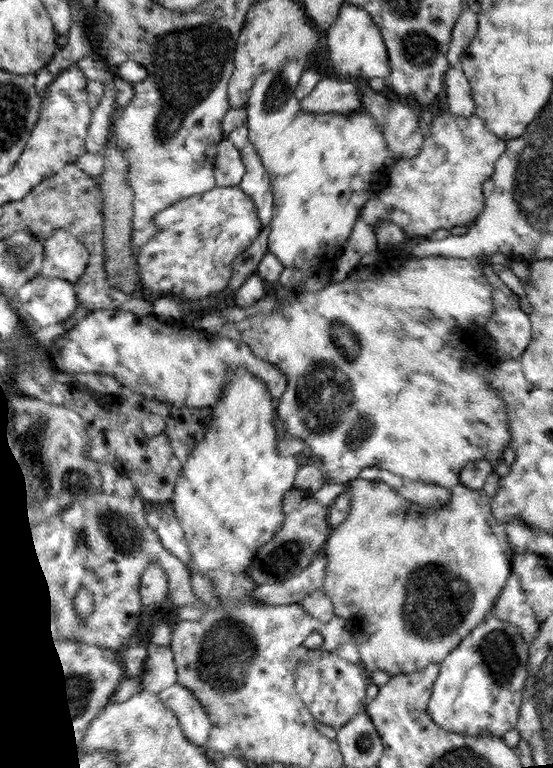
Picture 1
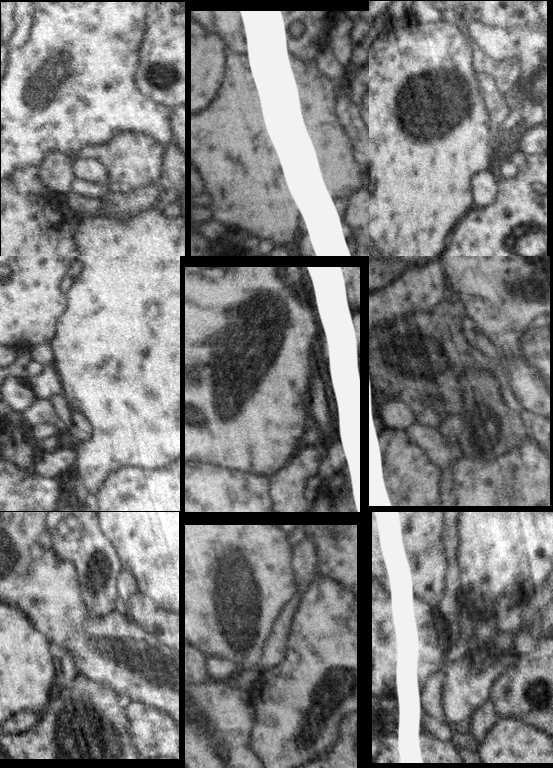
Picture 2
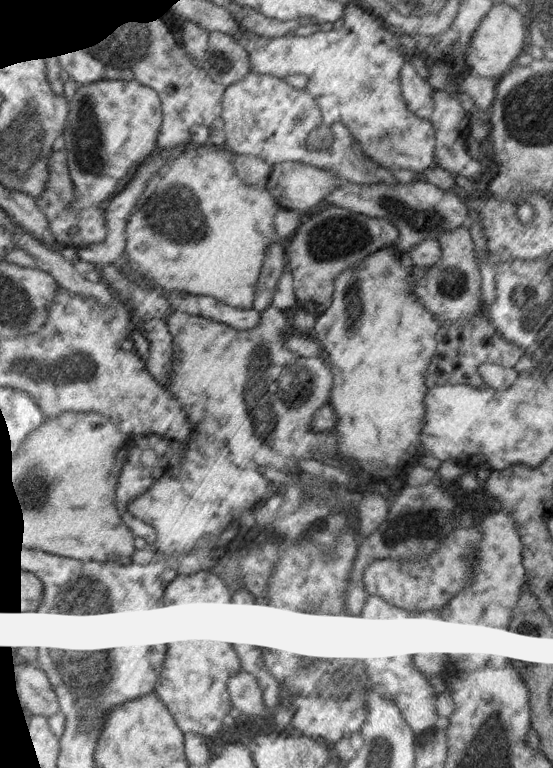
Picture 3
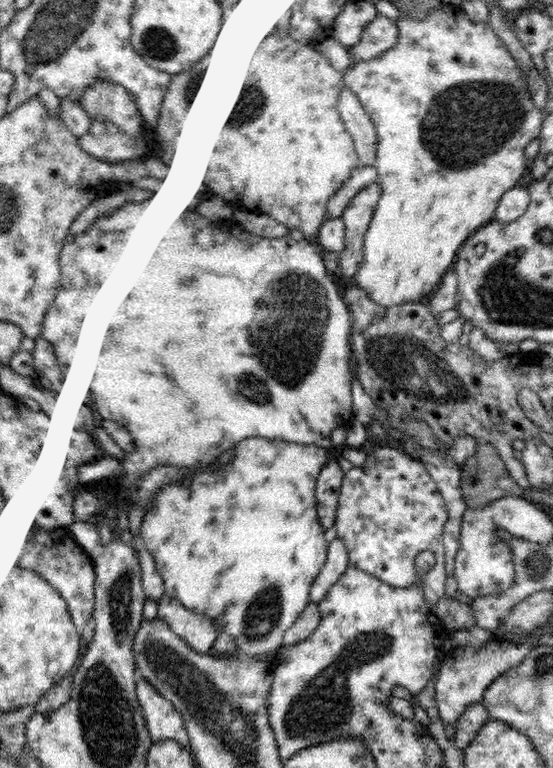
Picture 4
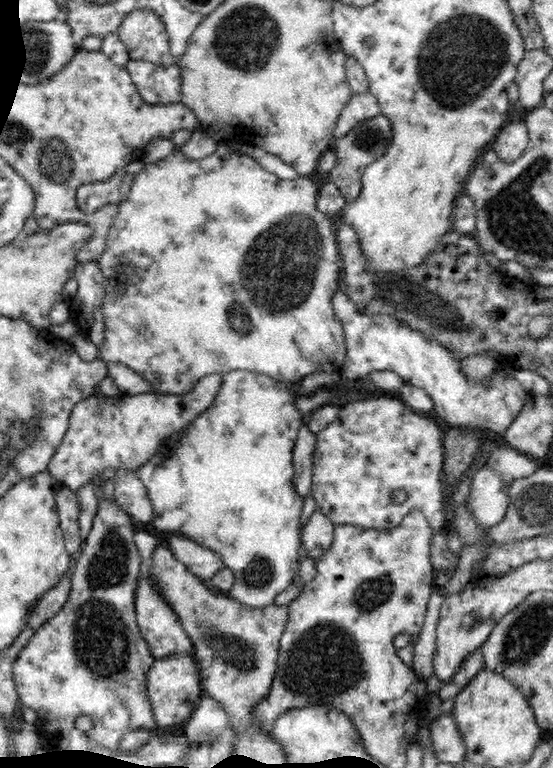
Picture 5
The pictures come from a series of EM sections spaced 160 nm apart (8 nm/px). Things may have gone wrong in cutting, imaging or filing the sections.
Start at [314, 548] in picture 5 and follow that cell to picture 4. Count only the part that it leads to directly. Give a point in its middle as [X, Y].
[337, 558]

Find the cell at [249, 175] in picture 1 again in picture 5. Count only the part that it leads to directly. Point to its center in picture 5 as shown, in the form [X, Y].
[304, 459]

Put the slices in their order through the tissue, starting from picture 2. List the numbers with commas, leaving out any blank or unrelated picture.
2, 4, 5, 1, 3

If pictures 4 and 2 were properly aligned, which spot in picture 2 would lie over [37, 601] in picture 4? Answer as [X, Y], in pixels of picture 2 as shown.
[8, 606]

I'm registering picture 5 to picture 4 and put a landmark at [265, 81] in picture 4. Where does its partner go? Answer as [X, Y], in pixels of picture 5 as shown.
[270, 11]

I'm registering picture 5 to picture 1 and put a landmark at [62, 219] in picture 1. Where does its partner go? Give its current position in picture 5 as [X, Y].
[488, 530]

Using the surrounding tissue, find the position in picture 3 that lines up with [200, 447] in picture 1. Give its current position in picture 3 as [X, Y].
[417, 359]

